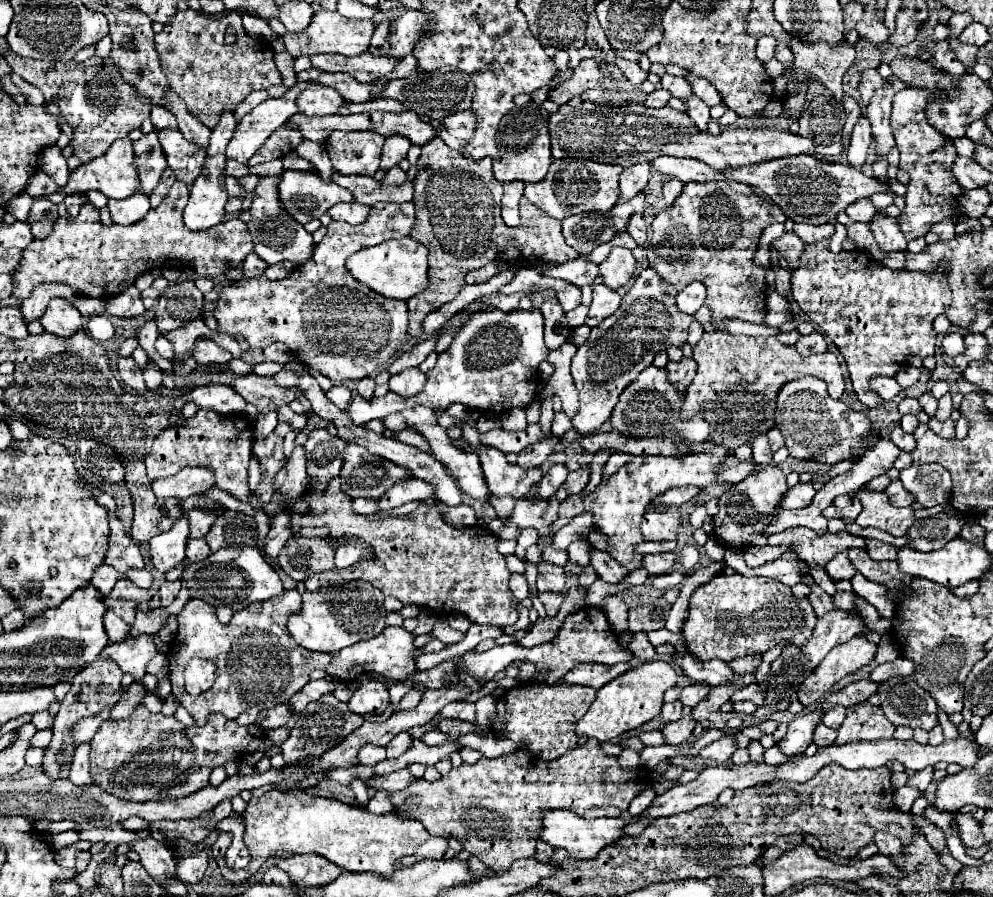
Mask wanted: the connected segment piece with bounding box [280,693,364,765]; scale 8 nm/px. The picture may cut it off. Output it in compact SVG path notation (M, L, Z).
M332 693L322 695L318 701L312 701L304 711L298 725L294 725L290 737L280 745L282 757L288 765L294 765L296 761L308 757L308 755L320 755L332 747L336 747L340 741L344 741L354 729L358 729L364 723L362 715L356 715L348 709L346 703L340 703Z

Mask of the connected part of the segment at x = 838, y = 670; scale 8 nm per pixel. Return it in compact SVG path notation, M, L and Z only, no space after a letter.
M852 637L844 645L838 645L800 685L798 701L804 707L818 703L842 677L868 665L874 659L874 655L876 655L876 645L870 643L866 637Z

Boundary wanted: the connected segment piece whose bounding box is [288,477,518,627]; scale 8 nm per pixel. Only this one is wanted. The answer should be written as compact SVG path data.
M332 479L328 489L324 491L308 491L300 499L292 501L290 505L290 523L296 537L322 537L326 539L334 549L338 547L340 537L348 539L364 539L372 545L376 559L372 561L360 561L348 569L340 571L326 571L326 573L314 573L306 581L306 587L310 591L322 589L322 587L340 587L348 581L360 579L372 583L376 589L380 589L384 595L392 595L402 605L418 605L424 609L432 609L436 615L450 615L450 613L462 613L472 623L480 625L496 625L506 627L514 625L518 621L518 601L514 599L508 581L510 581L510 569L506 567L504 555L498 553L498 537L492 535L484 527L464 527L454 529L446 525L438 513L438 509L432 505L420 505L412 515L398 517L398 519L384 519L384 521L370 521L364 515L356 515L352 509L352 499L340 491L340 479Z

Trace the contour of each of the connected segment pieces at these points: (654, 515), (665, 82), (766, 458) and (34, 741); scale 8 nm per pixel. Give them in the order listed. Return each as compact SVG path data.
M652 509L642 517L642 535L646 541L674 541L680 527L678 509Z
M666 73L666 75L662 77L662 87L664 87L666 91L670 91L672 97L678 97L678 99L692 95L692 87L690 87L690 83L688 83L684 77L676 77L676 75L668 75L668 73Z
M765 433L758 435L754 440L752 444L752 456L758 465L770 464L772 462L773 452L770 449Z
M52 728L37 731L36 734L30 740L32 747L47 748L52 740L53 731Z

